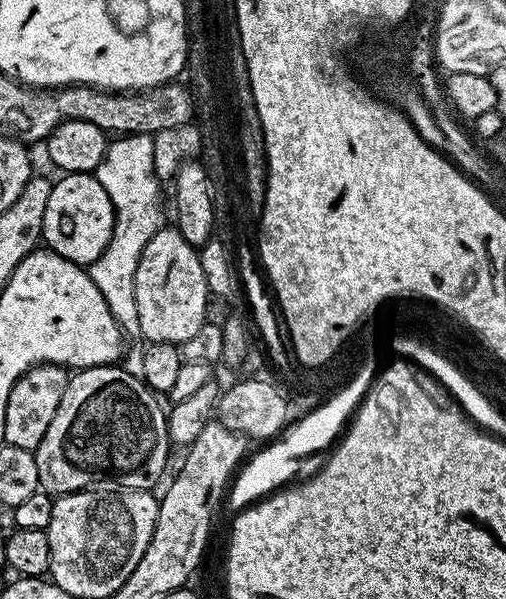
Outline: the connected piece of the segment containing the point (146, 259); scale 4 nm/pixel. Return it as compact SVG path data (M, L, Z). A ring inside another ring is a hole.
M177 226L162 227L144 246L136 266L136 310L147 341L181 346L206 323L208 289L198 254L199 249L184 242Z

